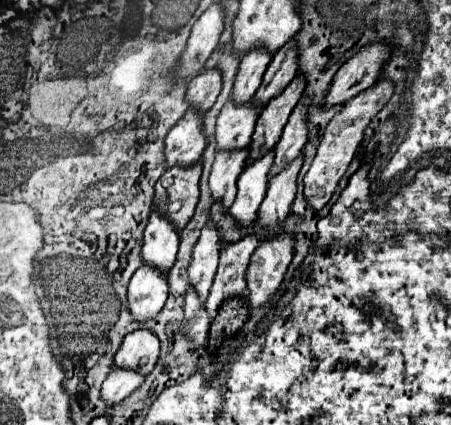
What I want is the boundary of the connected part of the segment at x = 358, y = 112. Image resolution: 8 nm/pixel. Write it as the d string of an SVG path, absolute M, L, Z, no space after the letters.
M379 81L377 85L369 87L367 91L359 93L357 97L353 97L351 101L347 101L345 107L343 107L343 111L337 113L329 121L329 125L327 125L327 129L323 133L323 139L321 139L321 143L317 147L317 155L315 155L315 159L311 163L311 169L307 171L307 175L303 179L303 195L305 195L305 199L307 199L307 203L309 203L311 209L319 211L331 199L333 191L339 185L339 179L343 177L343 173L347 171L347 167L349 167L349 163L351 163L351 159L355 155L357 145L363 139L365 127L369 125L369 121L373 119L373 115L377 115L377 111L389 101L391 93L393 93L393 85L389 81Z

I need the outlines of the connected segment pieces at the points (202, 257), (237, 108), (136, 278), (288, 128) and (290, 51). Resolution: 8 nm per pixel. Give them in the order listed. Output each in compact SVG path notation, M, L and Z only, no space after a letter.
M209 221L207 227L201 229L201 237L193 249L191 263L187 269L189 287L195 289L195 293L199 295L199 301L205 301L209 297L209 289L217 271L217 259L221 249L219 241L221 241L221 235Z
M227 103L217 117L217 127L215 127L217 151L245 149L251 143L257 117L259 113L253 113L253 109L249 109L249 103L245 105Z
M151 265L135 271L127 289L129 313L135 321L147 321L161 313L167 301L167 275L157 273Z
M299 103L293 109L293 113L289 117L289 123L283 129L283 135L281 135L279 143L275 145L275 149L273 149L275 159L273 159L269 177L275 177L283 169L287 169L289 163L297 155L301 155L301 149L303 149L305 141L307 141L307 117L305 117L305 105Z
M289 41L277 51L277 57L271 59L263 75L263 83L251 101L259 107L267 105L271 99L281 95L281 91L293 81L295 75L297 75L297 53L293 41Z

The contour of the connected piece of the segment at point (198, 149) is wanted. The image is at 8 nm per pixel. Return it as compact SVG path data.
M189 109L185 117L169 131L165 139L165 167L191 167L201 159L205 149L205 135L201 131L203 115Z

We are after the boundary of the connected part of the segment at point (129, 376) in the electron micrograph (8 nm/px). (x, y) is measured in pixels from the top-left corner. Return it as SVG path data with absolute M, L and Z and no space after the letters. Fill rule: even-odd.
M115 369L113 373L109 373L109 377L103 381L103 387L101 387L101 401L105 401L109 407L121 403L129 393L133 393L139 385L141 385L141 379L145 379L143 375L139 373L133 373L133 371L121 371L121 369Z

